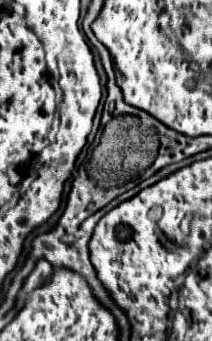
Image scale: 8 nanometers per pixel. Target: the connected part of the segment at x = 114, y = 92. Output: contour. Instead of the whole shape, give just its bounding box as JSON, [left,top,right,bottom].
[106,78,124,106]

